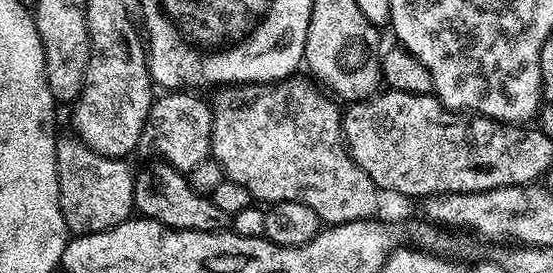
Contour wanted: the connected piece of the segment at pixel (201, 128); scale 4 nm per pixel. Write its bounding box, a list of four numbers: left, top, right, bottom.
[138,90,212,174]

